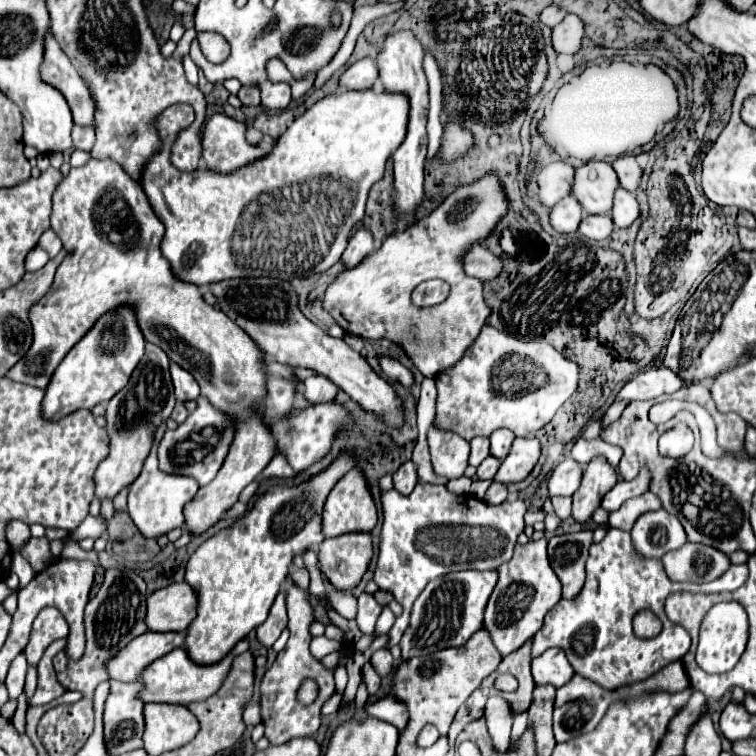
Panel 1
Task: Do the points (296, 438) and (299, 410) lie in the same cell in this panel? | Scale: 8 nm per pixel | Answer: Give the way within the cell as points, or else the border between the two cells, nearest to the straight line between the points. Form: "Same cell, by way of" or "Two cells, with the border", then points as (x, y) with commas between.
Same cell, by way of (292, 423)

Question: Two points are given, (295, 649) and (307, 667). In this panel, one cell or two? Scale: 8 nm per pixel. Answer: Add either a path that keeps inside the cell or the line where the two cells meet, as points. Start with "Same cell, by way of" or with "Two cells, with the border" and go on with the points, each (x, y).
Same cell, by way of (304, 656)

